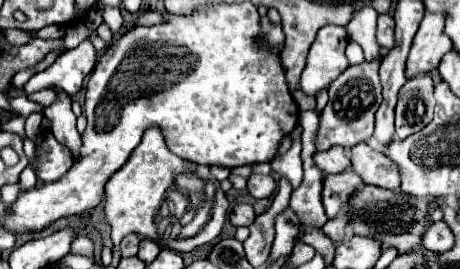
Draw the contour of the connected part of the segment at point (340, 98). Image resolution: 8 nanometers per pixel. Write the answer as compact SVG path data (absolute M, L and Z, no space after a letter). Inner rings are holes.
M363 62L349 66L329 88L329 104L321 114L321 126L317 134L317 148L329 150L333 146L353 148L359 142L367 142L373 136L375 112L381 106L381 82L379 82L379 64Z

